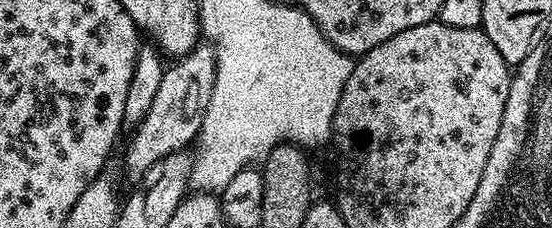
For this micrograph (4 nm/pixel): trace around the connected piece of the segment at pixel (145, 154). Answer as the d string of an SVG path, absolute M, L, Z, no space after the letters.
M209 44L192 47L163 69L160 88L148 107L148 116L144 116L142 123L131 133L134 135L126 148L126 170L131 179L142 178L156 160L183 153L197 139L204 124L208 100L212 100L212 84L216 84L216 60L214 48Z

